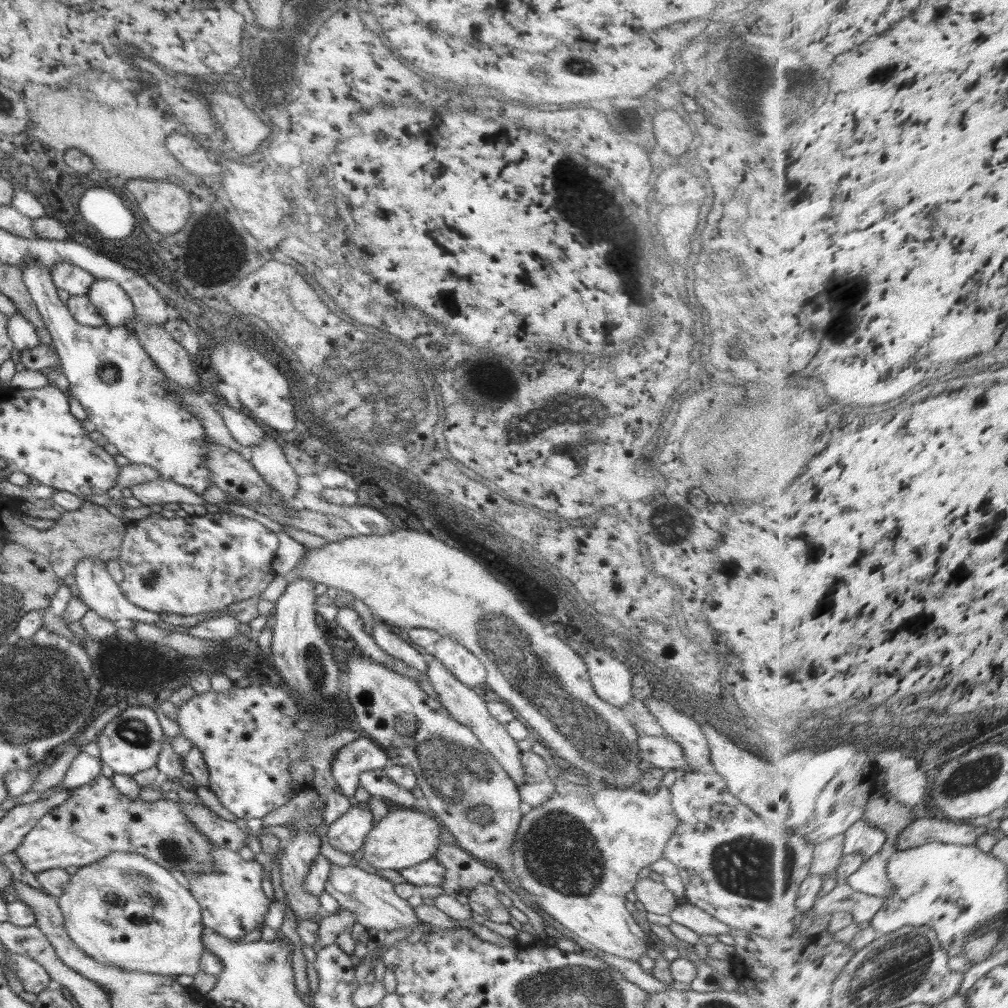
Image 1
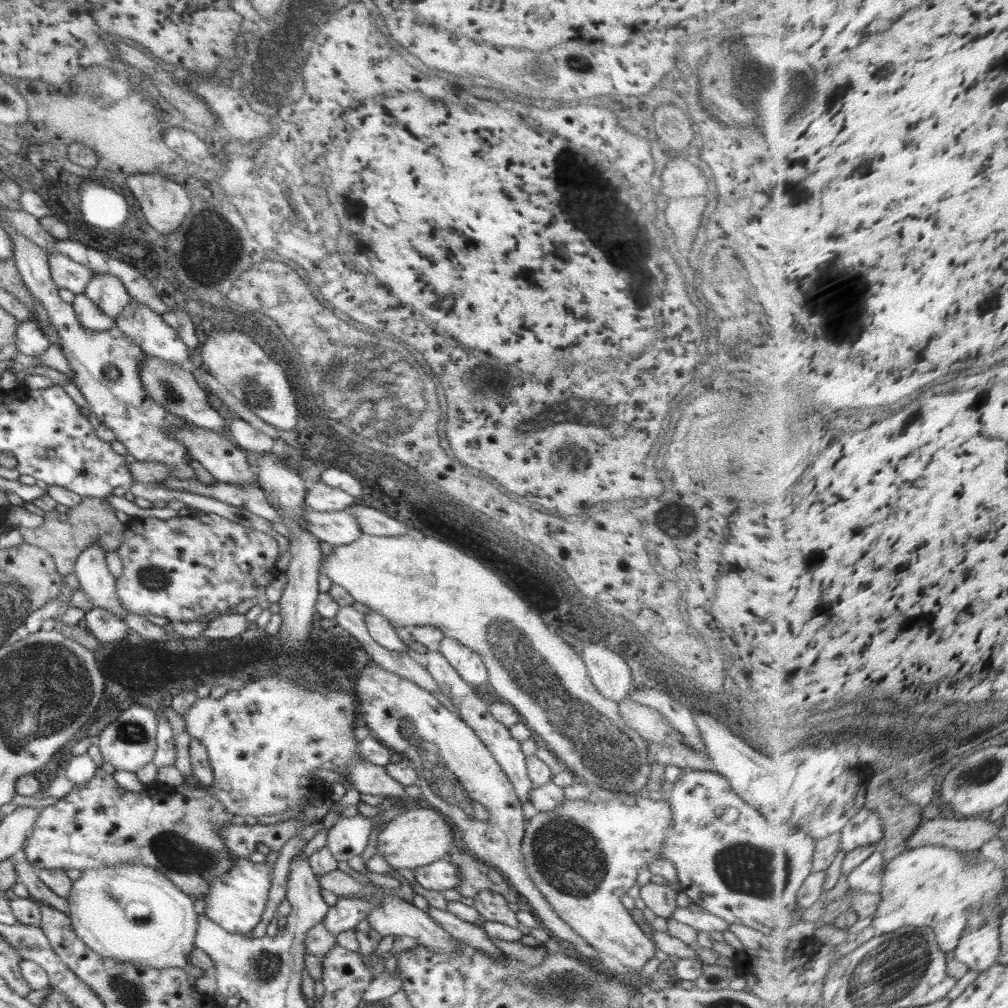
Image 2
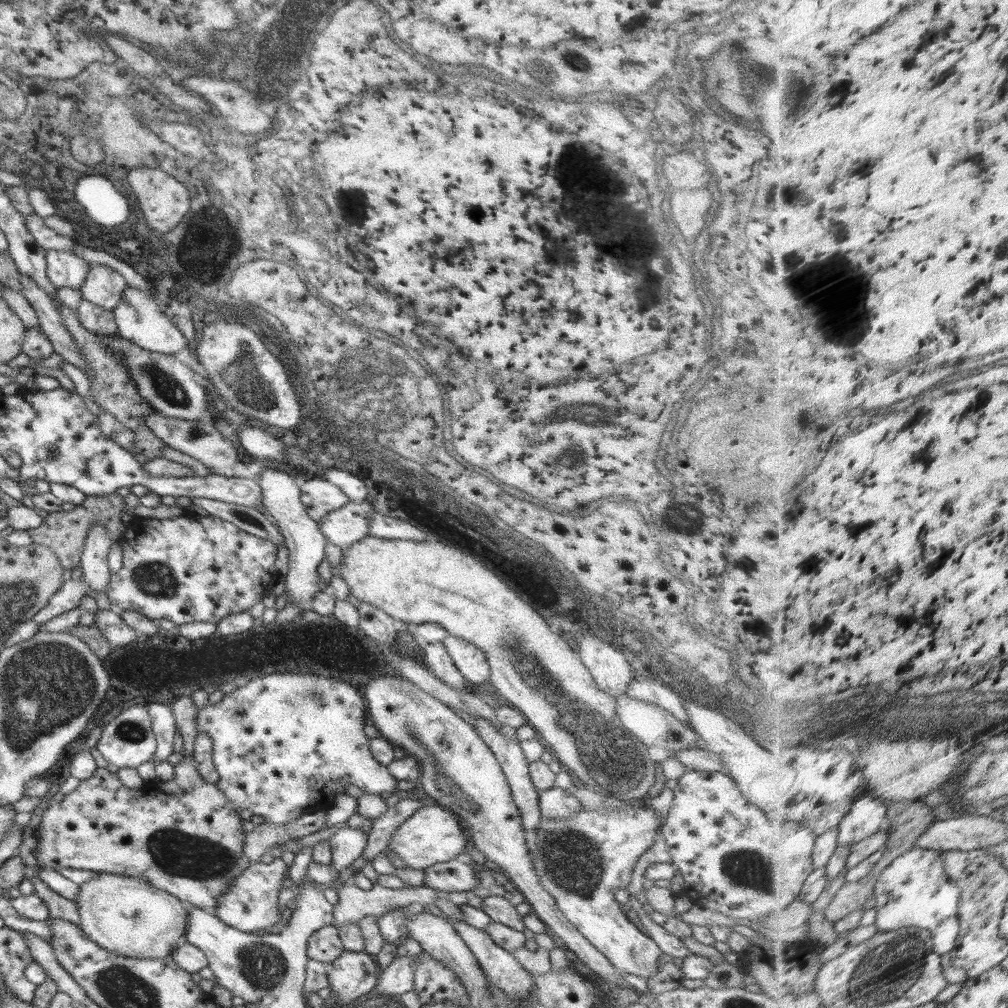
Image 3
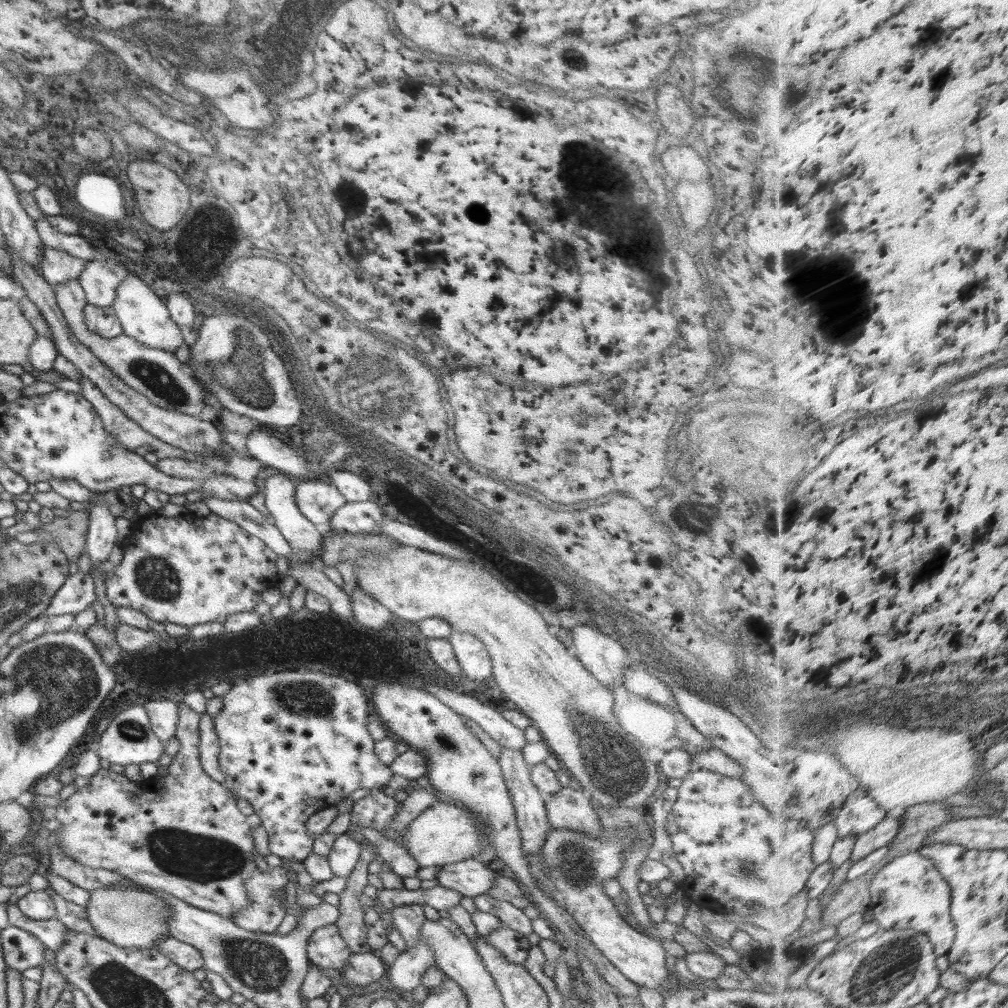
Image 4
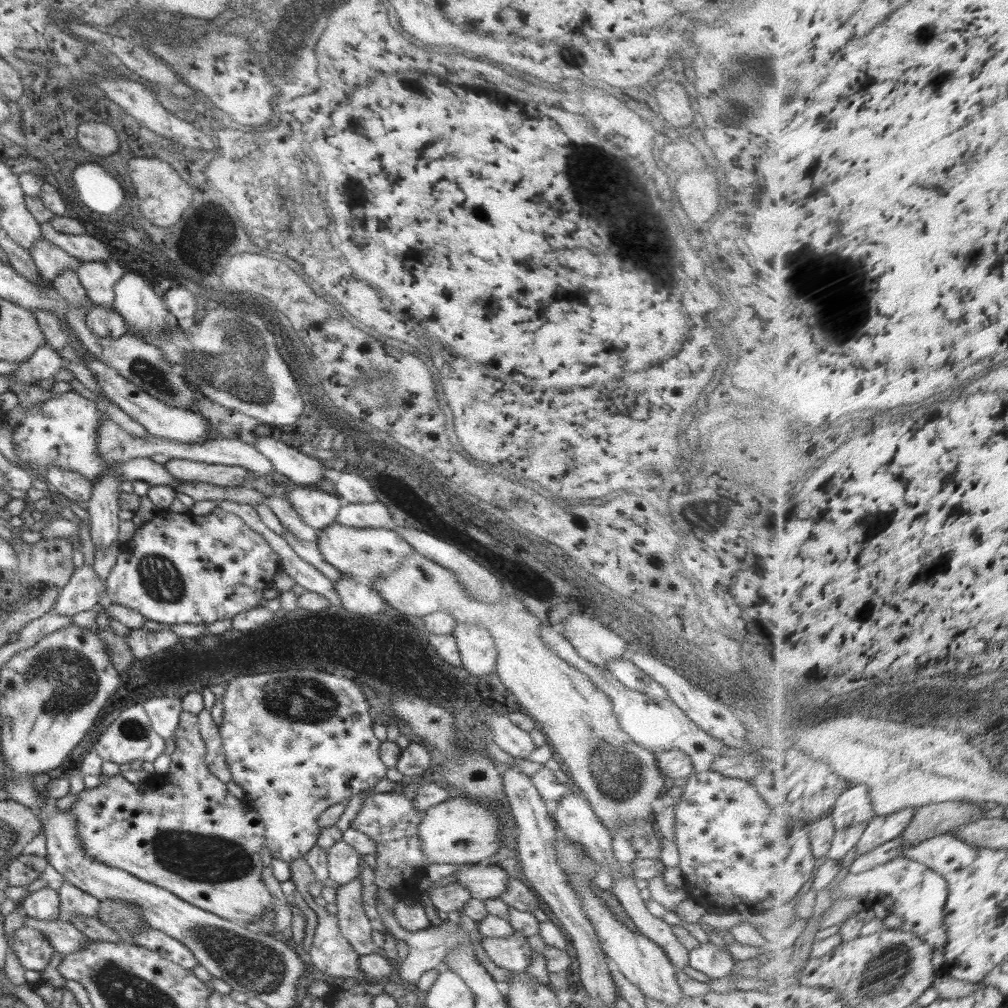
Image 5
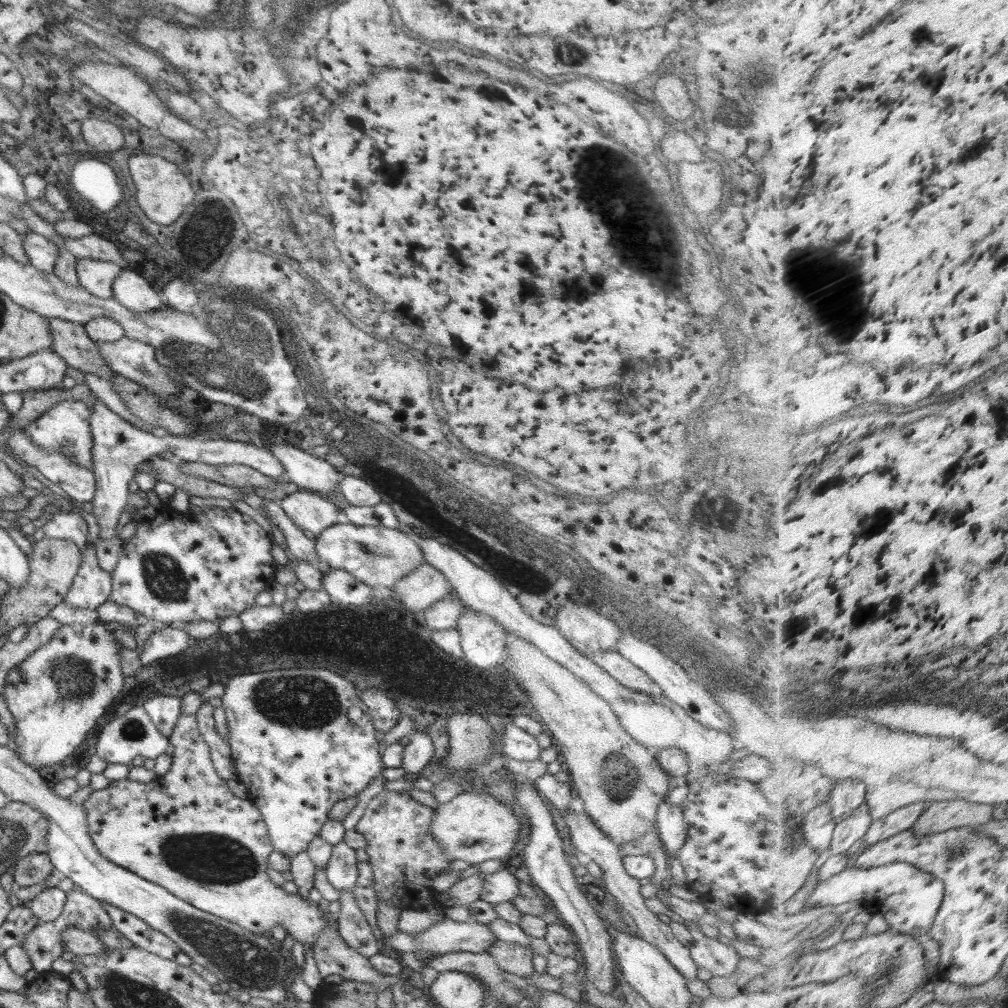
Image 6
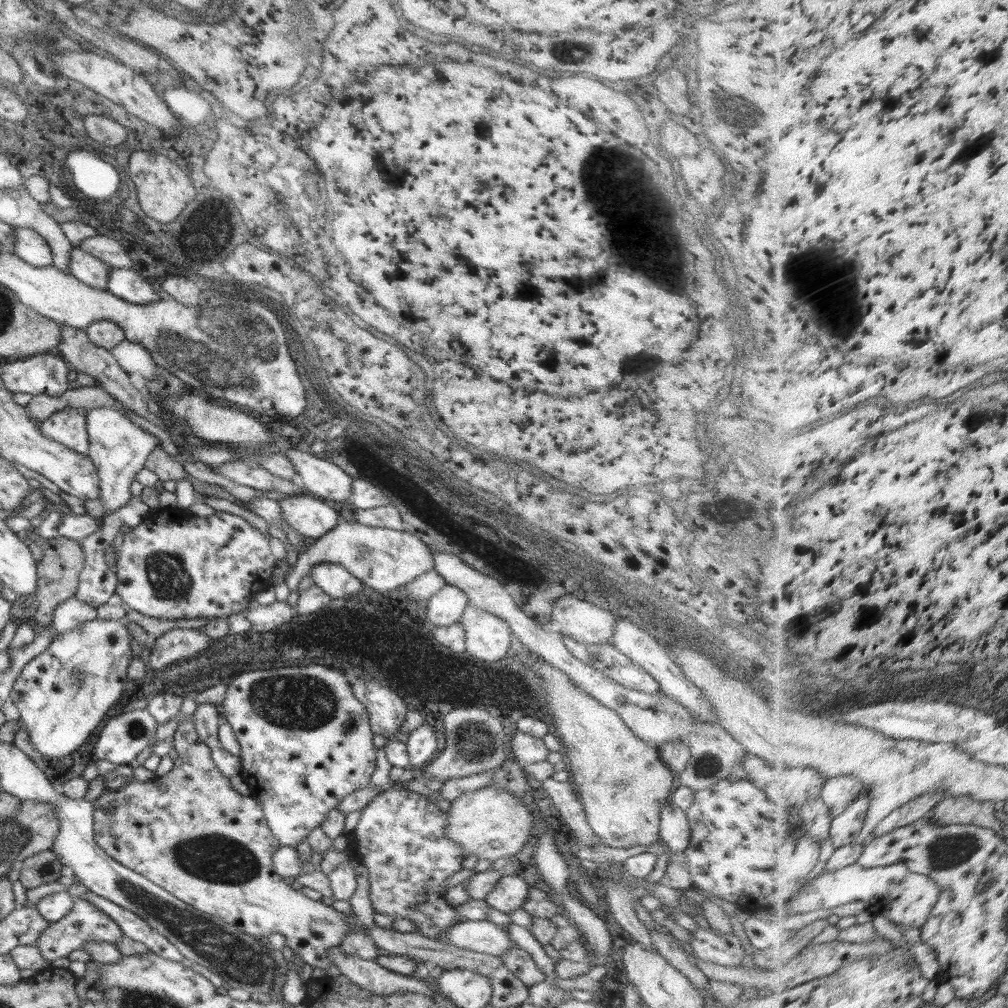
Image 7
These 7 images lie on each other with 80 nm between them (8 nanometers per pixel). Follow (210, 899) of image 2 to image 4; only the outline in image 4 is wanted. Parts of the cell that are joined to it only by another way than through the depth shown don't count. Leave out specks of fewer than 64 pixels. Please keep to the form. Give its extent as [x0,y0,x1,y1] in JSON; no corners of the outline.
[232,864,290,933]

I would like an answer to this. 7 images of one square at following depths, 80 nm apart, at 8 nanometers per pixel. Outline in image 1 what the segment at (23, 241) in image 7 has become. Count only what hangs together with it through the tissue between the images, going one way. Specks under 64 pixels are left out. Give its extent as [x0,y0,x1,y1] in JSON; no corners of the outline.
[50,262,95,295]

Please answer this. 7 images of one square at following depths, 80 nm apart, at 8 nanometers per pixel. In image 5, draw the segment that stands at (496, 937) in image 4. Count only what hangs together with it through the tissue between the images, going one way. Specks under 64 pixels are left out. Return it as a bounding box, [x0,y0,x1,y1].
[481,931,534,973]

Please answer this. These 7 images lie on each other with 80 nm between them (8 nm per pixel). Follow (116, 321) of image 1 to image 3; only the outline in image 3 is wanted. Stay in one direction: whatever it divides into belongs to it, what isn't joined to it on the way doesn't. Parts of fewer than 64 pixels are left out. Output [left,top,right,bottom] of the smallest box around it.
[79,266,127,311]

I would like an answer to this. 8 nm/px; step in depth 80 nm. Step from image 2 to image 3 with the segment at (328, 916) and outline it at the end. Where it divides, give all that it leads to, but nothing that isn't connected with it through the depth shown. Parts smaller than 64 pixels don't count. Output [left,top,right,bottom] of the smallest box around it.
[331,881,450,928]

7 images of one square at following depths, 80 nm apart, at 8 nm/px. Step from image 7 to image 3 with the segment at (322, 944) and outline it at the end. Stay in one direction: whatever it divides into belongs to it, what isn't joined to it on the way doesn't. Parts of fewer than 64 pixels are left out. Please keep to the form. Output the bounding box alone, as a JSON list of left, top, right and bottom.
[36,695,251,915]

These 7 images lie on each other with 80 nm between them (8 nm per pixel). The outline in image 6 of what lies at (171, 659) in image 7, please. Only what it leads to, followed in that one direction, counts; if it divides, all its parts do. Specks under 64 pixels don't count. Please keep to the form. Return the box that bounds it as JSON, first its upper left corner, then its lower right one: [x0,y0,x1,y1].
[140,625,196,664]

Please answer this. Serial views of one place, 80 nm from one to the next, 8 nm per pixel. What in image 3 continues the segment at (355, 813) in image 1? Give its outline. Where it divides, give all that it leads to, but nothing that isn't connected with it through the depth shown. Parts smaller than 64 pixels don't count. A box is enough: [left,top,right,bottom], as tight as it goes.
[328,822,367,873]

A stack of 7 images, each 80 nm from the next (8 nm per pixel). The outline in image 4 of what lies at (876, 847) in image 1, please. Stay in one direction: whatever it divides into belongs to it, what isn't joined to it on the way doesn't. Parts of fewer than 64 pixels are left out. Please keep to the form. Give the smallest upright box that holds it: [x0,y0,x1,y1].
[834,784,888,838]

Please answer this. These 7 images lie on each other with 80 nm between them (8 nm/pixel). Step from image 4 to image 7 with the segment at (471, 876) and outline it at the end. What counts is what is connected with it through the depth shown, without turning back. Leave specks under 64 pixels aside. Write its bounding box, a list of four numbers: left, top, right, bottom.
[485,873,529,915]

